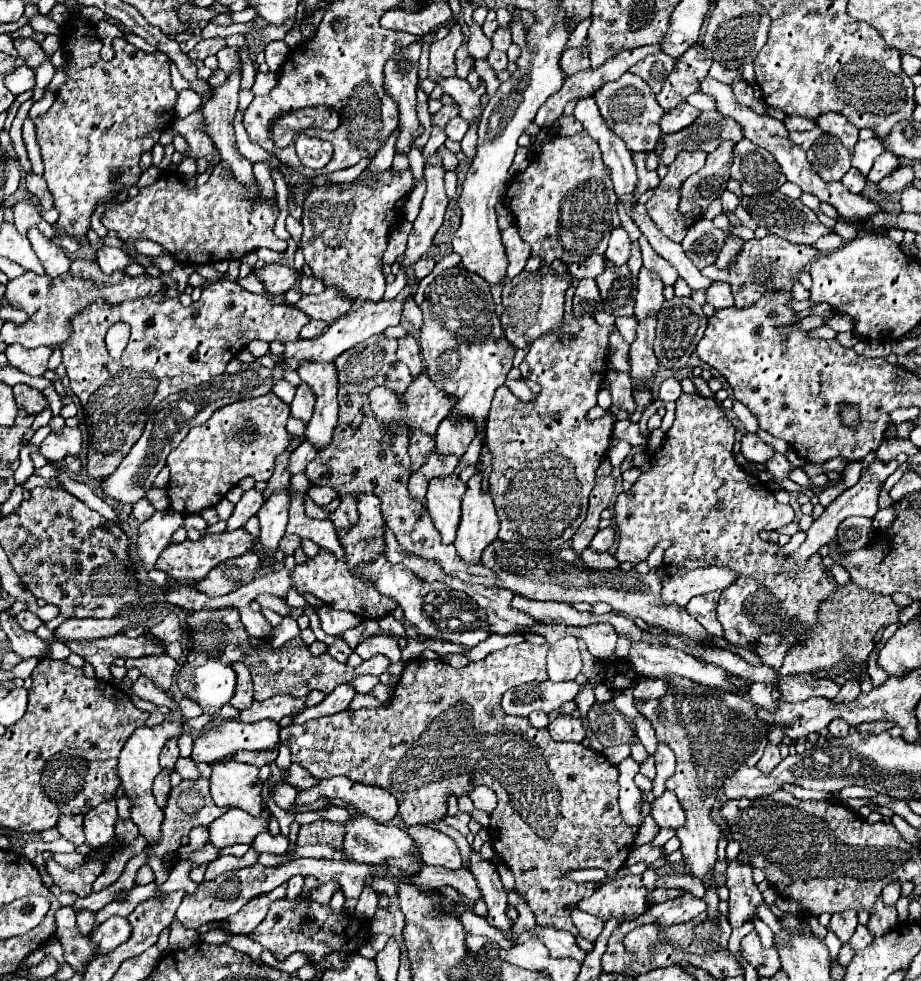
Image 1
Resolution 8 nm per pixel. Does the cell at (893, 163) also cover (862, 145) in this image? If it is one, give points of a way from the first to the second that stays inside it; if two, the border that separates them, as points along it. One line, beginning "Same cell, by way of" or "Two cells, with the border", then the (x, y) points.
Two cells, with the border (867, 177), (869, 175), (869, 172), (871, 171), (871, 168), (873, 168), (875, 160), (881, 154), (883, 154), (883, 152), (885, 152), (886, 149)

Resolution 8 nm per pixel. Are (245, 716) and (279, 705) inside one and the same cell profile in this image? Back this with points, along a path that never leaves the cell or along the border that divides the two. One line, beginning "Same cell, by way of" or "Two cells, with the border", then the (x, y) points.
Same cell, by way of (264, 712)

